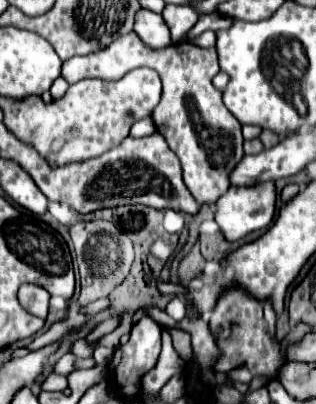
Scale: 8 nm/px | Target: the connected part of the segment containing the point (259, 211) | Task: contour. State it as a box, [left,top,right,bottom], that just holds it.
[216,181,276,241]

